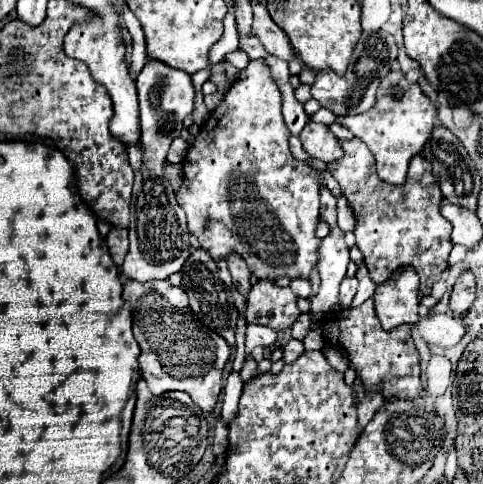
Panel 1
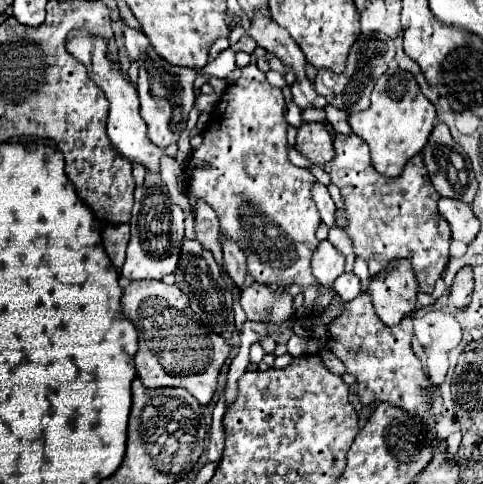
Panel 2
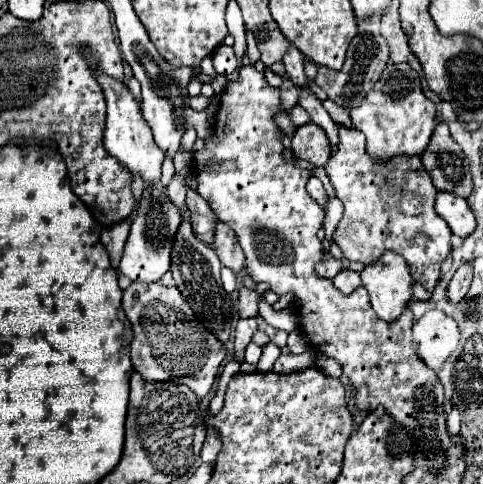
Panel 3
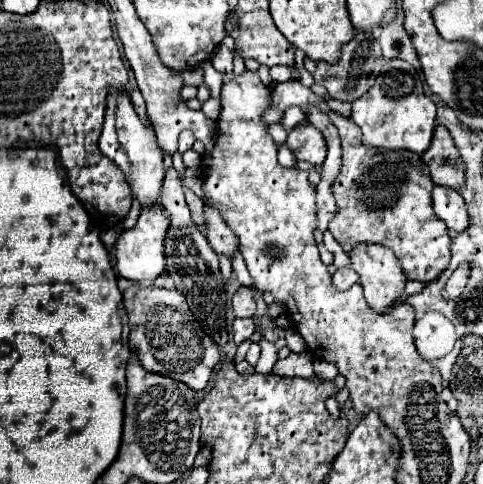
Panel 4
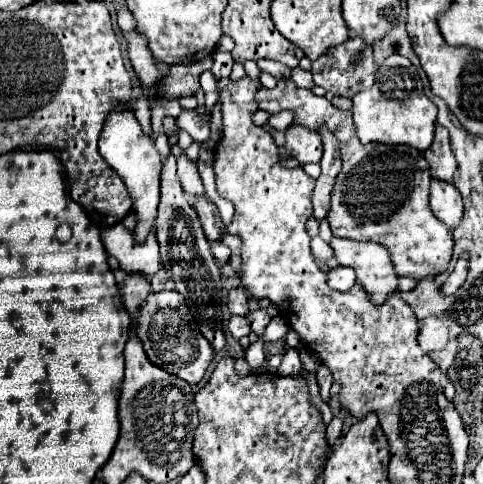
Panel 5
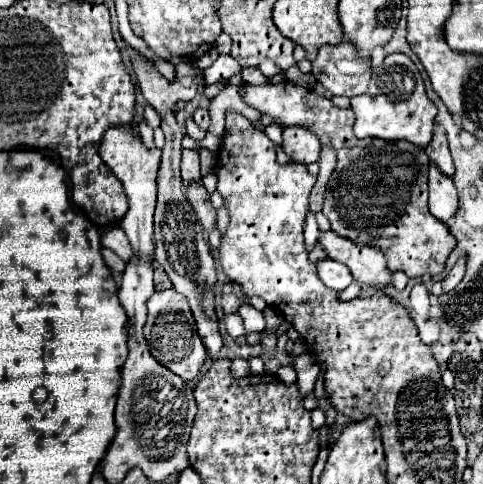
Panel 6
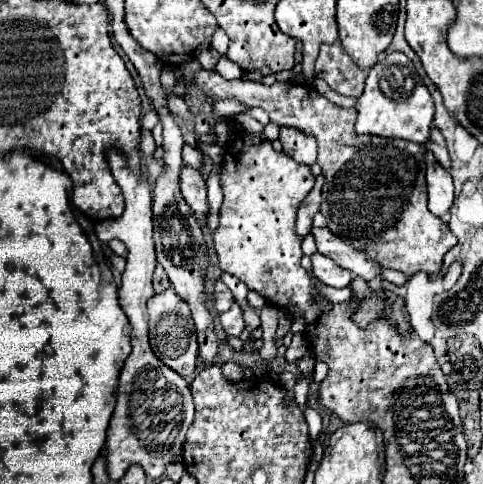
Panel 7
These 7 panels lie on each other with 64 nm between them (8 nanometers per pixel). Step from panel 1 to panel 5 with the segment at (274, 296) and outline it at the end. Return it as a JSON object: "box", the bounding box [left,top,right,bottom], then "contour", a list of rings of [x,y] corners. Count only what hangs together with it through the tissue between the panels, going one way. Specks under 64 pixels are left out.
{"box":[228,288,250,316],"contour":[[[244,288],[232,290],[230,296],[228,296],[228,308],[230,308],[230,312],[236,314],[236,316],[246,316],[250,312],[248,300],[250,300],[250,296],[248,296],[248,292],[244,292]]]}

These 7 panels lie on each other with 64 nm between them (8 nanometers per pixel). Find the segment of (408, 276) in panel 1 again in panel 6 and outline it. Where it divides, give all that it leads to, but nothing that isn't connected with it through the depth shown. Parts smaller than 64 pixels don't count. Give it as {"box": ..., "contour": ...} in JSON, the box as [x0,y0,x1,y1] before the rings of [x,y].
{"box":[320,232,392,290],"contour":[[[334,232],[320,234],[320,242],[332,260],[350,268],[358,284],[374,286],[378,290],[384,290],[388,284],[392,284],[392,272],[388,270],[384,252],[380,252],[380,248],[370,244],[356,244],[348,238],[336,236]]]}

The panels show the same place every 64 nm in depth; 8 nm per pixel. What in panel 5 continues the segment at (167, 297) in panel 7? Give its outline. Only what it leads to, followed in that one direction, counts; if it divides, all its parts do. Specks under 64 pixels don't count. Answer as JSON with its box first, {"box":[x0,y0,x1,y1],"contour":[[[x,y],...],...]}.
{"box":[136,290,216,386],"contour":[[[162,290],[150,292],[148,300],[140,304],[140,318],[136,322],[136,334],[144,346],[148,360],[166,372],[186,380],[190,386],[200,384],[206,376],[210,362],[214,360],[216,352],[212,344],[202,336],[194,316],[190,314],[188,306],[184,304],[184,296],[176,290]]]}

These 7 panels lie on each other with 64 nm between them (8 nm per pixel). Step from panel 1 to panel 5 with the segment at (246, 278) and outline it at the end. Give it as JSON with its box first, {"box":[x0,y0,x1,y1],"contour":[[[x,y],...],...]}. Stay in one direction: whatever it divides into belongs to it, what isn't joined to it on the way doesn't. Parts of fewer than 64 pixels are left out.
{"box":[194,198,226,242],"contour":[[[196,198],[194,208],[198,212],[198,218],[200,218],[200,224],[204,228],[206,238],[210,242],[220,242],[222,236],[226,234],[226,228],[222,224],[222,218],[220,218],[218,208],[210,200],[206,200],[206,198]]]}

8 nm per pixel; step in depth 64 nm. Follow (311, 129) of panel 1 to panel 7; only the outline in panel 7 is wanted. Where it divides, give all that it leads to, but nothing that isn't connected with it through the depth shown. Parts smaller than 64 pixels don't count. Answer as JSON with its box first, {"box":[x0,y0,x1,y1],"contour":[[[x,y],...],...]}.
{"box":[280,128,316,164],"contour":[[[280,128],[280,142],[284,146],[284,154],[294,158],[300,164],[316,162],[316,138],[300,132],[298,128]]]}

